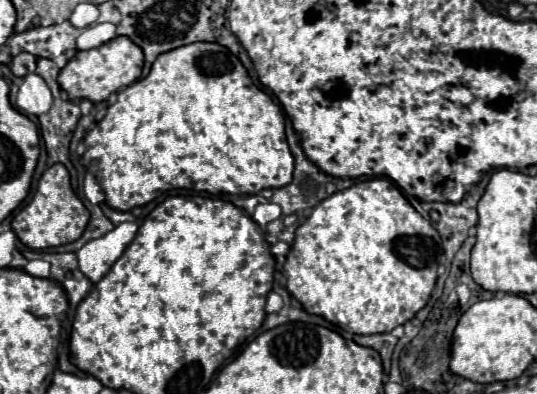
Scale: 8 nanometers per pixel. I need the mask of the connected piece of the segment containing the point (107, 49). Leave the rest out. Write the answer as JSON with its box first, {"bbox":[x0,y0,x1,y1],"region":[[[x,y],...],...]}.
{"bbox":[57,36,143,102],"region":[[[117,36],[107,44],[101,44],[99,48],[77,50],[75,56],[67,62],[67,66],[61,68],[57,82],[73,100],[87,98],[91,102],[103,102],[109,98],[111,92],[121,90],[121,86],[133,84],[141,76],[141,68],[143,68],[143,50],[127,36]]]}

